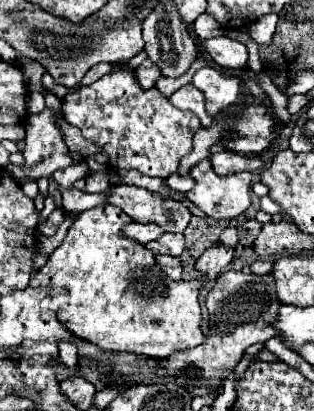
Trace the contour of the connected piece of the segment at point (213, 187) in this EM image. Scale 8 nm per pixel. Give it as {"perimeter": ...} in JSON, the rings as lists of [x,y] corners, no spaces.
{"perimeter":[[[204,158],[202,162],[198,162],[192,168],[192,176],[196,178],[196,186],[192,188],[192,192],[186,194],[186,198],[192,200],[206,216],[210,216],[210,218],[234,218],[234,216],[240,216],[250,206],[250,180],[252,180],[250,172],[218,176],[210,168],[208,158]]]}

